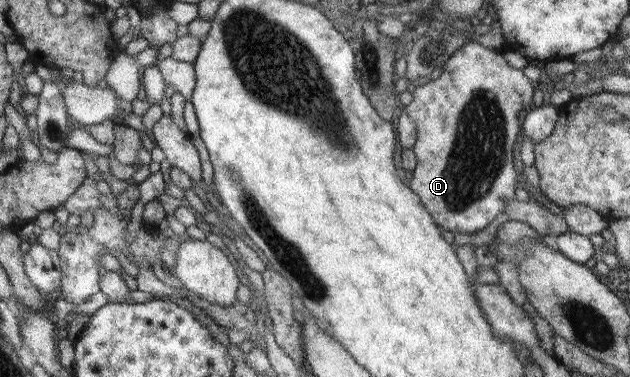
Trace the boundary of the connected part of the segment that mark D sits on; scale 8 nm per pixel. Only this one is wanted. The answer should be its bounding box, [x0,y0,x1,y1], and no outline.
[403,42,535,234]

